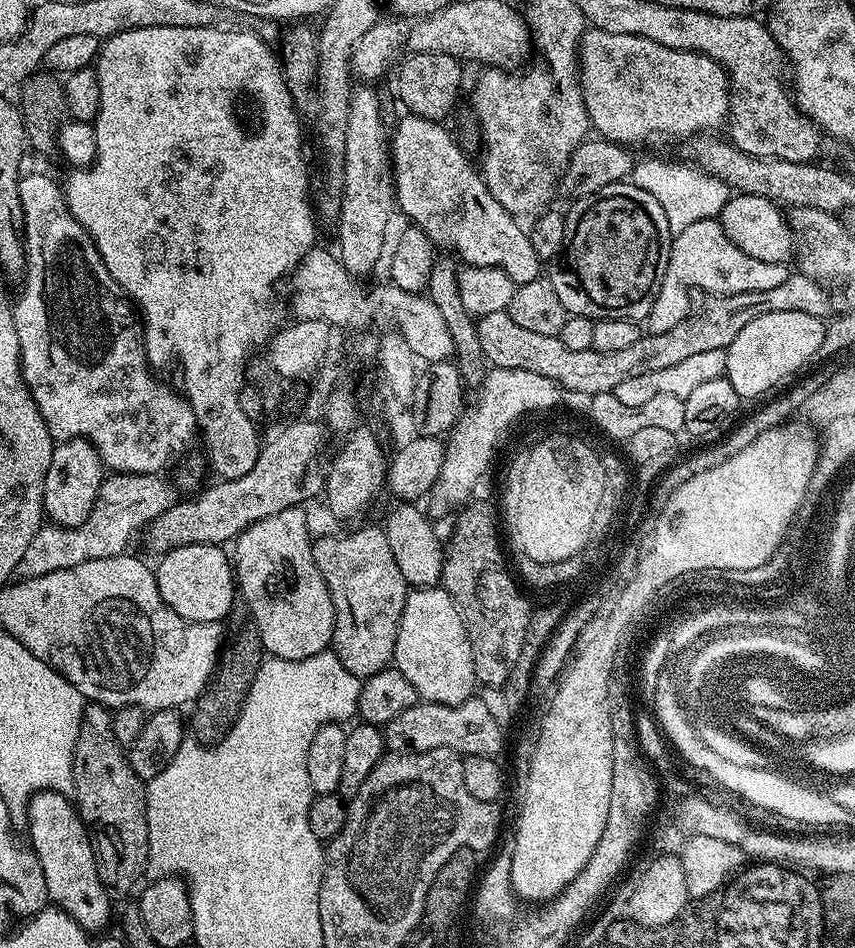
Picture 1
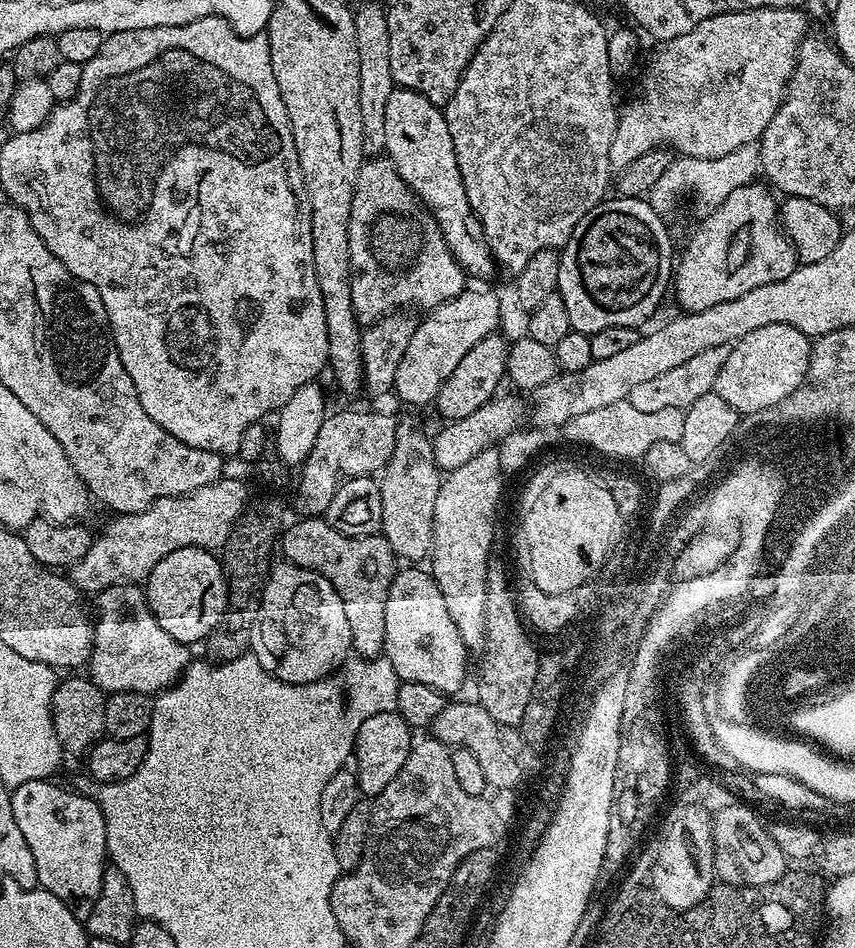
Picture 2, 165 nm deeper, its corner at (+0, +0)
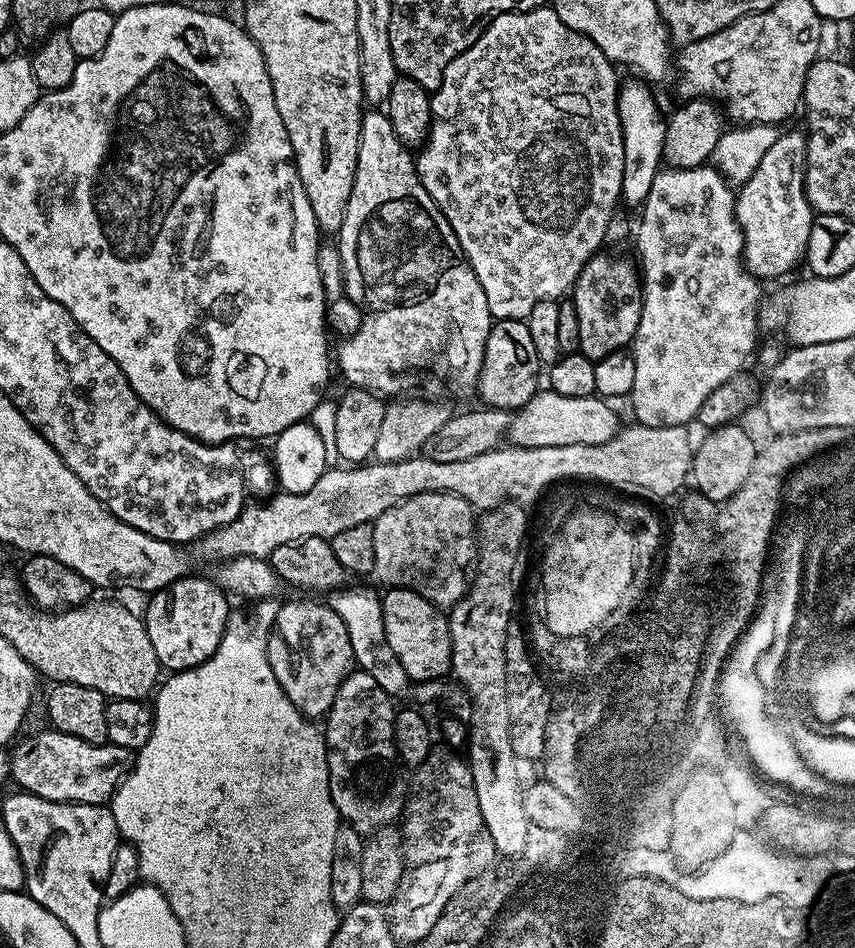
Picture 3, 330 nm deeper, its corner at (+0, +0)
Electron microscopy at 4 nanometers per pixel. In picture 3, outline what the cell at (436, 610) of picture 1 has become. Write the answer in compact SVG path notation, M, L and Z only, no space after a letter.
M389 587L383 593L382 601L386 639L399 662L402 662L409 681L447 677L452 666L452 639L447 615L426 598L422 598L422 594L409 588Z

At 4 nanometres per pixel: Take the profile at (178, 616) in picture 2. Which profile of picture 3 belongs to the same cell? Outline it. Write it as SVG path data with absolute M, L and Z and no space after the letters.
M194 574L184 575L147 597L148 609L142 612L142 619L161 669L169 668L167 671L175 674L209 660L224 633L224 598L226 592L218 583Z

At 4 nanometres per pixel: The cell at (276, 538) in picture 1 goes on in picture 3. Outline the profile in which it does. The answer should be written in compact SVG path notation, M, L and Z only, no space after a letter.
M296 600L277 607L274 627L268 637L268 661L286 698L309 718L327 717L342 682L354 668L350 639L342 618L327 603L315 604L312 600Z

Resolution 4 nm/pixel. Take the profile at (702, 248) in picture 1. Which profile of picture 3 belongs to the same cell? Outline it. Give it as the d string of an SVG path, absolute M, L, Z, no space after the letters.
M781 131L758 170L736 192L736 220L744 232L744 265L757 278L782 276L805 259L814 213L804 193L808 138L803 131Z

